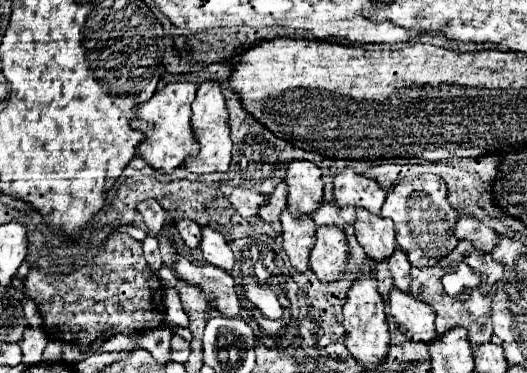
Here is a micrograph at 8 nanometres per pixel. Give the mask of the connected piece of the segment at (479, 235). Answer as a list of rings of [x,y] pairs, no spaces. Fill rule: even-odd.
[[[460,214],[456,218],[454,232],[456,232],[456,238],[470,240],[480,252],[492,252],[492,248],[496,246],[496,238],[498,238],[492,228],[482,224],[472,214]]]

